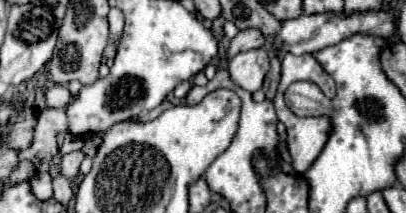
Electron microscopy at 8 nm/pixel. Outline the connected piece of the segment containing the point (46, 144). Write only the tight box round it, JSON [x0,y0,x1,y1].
[21,108,69,172]

